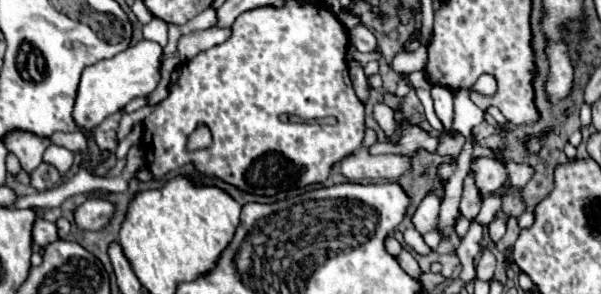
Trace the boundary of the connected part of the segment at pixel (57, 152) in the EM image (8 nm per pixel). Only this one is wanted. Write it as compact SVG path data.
M50 144L50 146L46 148L46 152L44 152L44 162L56 166L58 172L60 172L62 176L66 176L68 170L72 168L72 164L74 164L74 152L70 152L70 150L64 148L64 146Z

